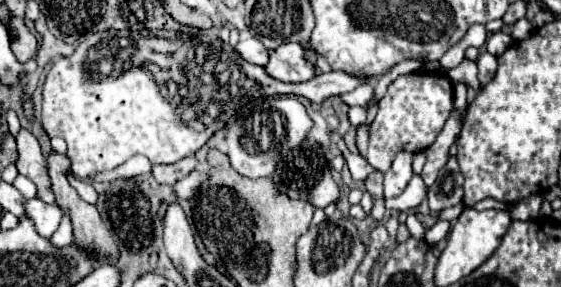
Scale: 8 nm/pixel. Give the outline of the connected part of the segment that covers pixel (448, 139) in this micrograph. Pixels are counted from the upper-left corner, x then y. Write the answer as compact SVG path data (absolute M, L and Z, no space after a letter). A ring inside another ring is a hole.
M451 111L449 119L447 119L447 123L445 123L445 127L443 127L443 131L441 131L439 137L435 139L435 143L425 151L425 153L427 153L427 163L425 163L425 167L423 167L421 177L423 177L423 181L425 181L427 187L431 187L431 185L435 183L439 169L447 163L449 147L453 145L457 133L461 131L461 119L463 119L461 113Z

